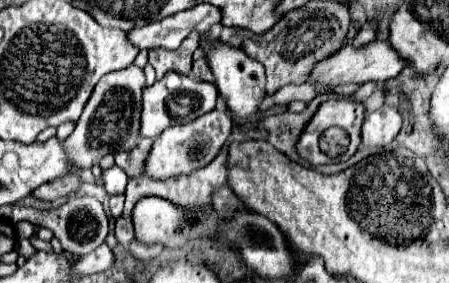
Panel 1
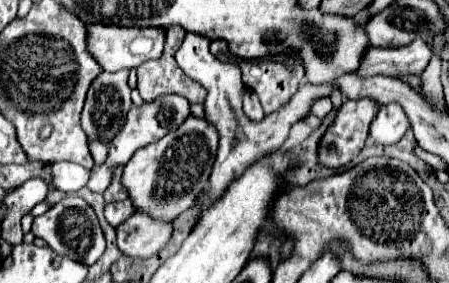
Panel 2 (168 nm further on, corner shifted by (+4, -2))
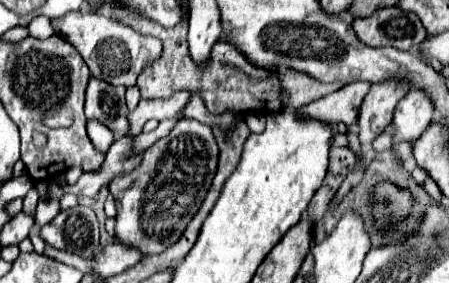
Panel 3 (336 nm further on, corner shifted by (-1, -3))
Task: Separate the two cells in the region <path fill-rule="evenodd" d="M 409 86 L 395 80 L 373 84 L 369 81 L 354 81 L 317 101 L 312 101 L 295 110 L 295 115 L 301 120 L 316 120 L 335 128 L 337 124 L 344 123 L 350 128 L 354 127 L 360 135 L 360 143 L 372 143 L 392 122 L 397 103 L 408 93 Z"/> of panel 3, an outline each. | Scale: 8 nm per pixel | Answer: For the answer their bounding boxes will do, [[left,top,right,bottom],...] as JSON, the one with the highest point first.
[[355,80,409,143],[295,81,373,128]]

